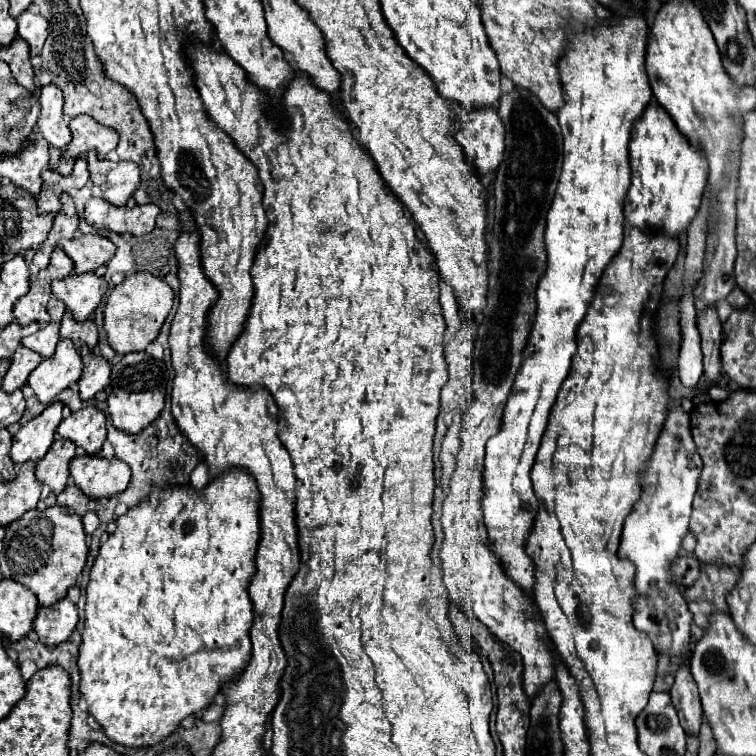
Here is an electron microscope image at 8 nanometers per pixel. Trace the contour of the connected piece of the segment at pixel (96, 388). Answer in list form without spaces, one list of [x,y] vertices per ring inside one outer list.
[[[88,354],[82,358],[84,368],[82,376],[78,380],[80,386],[80,398],[92,400],[98,392],[102,392],[110,384],[110,364],[100,354]]]

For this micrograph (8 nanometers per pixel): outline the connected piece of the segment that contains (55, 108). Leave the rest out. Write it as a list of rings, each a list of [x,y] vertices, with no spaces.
[[[54,84],[42,86],[40,96],[40,118],[38,118],[38,132],[44,136],[44,140],[54,148],[64,148],[70,144],[70,132],[64,122],[62,114],[62,102],[60,90]]]

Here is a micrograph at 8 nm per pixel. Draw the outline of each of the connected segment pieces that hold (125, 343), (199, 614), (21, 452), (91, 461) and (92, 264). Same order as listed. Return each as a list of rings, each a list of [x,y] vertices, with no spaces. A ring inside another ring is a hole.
[[[134,272],[132,276],[126,276],[126,280],[110,292],[104,306],[104,330],[108,334],[108,344],[118,354],[144,350],[152,340],[156,340],[172,304],[174,292],[160,278],[150,272]]]
[[[228,472],[224,476],[218,476],[214,478],[204,490],[196,492],[192,490],[190,486],[184,486],[184,488],[172,488],[172,490],[164,490],[164,492],[152,492],[152,496],[144,502],[144,504],[138,504],[134,510],[128,510],[124,516],[120,516],[116,520],[116,530],[114,534],[108,536],[106,542],[102,542],[100,546],[100,554],[90,570],[90,582],[88,582],[88,588],[86,588],[86,608],[84,608],[84,614],[86,614],[86,620],[84,620],[84,630],[82,630],[82,644],[80,644],[80,658],[78,658],[78,668],[80,668],[80,694],[84,696],[86,704],[88,704],[88,714],[94,716],[94,720],[102,726],[104,734],[116,742],[116,744],[122,744],[126,748],[150,748],[150,746],[156,746],[158,742],[166,740],[172,732],[176,732],[182,724],[184,718],[188,716],[196,716],[200,712],[204,712],[212,702],[214,698],[220,694],[222,690],[222,684],[226,682],[232,682],[236,676],[240,676],[242,668],[248,664],[250,660],[250,652],[252,652],[252,642],[250,642],[250,626],[252,626],[252,602],[248,600],[248,590],[244,590],[244,584],[248,584],[248,580],[252,578],[252,548],[256,548],[256,540],[260,540],[260,516],[256,516],[256,482],[252,480],[252,476],[248,476],[246,472]]]
[[[54,402],[40,416],[32,418],[18,430],[10,450],[14,464],[22,464],[26,460],[38,462],[50,450],[56,428],[62,420],[62,408],[64,406],[60,402]]]
[[[74,456],[70,462],[74,484],[92,500],[112,498],[122,494],[130,482],[130,468],[118,458],[106,460],[100,456]]]
[[[86,234],[72,240],[64,240],[60,246],[70,260],[74,262],[76,274],[94,272],[98,266],[104,266],[114,256],[114,244],[108,238],[102,238],[98,234]]]

